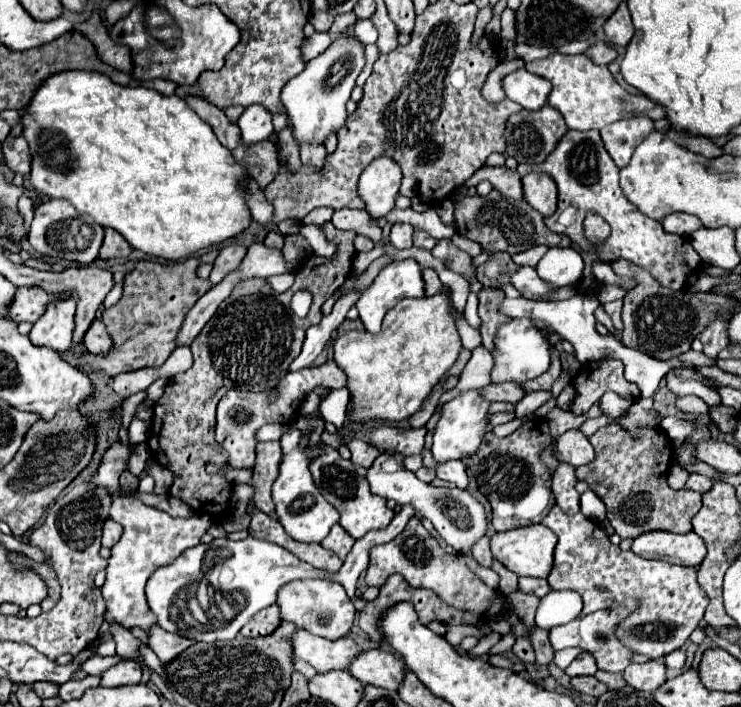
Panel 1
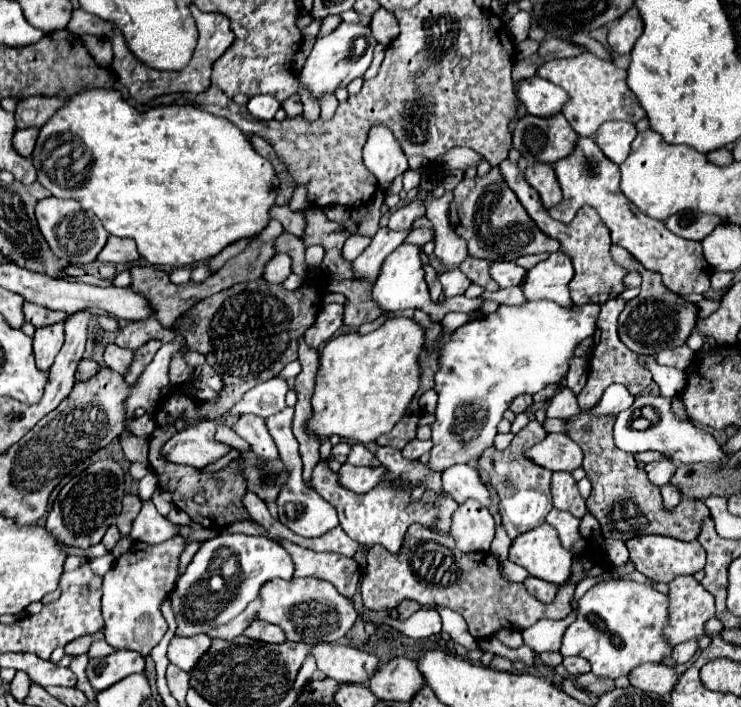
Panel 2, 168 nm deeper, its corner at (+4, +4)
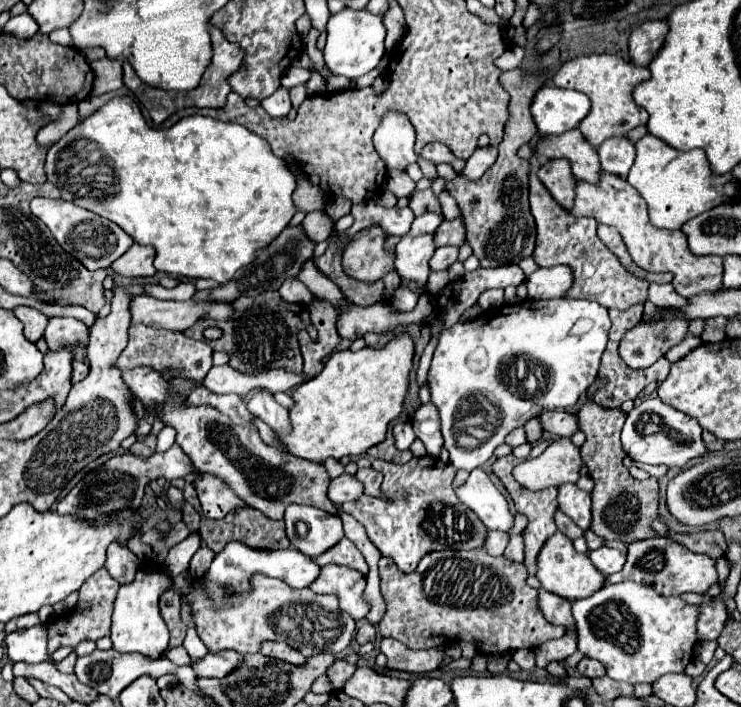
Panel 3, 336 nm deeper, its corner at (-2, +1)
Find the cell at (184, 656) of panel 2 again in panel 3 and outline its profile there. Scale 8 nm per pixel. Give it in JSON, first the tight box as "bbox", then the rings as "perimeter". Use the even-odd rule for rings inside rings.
{"bbox":[193,651,243,679],"perimeter":[[[219,651],[219,653],[207,653],[201,659],[193,659],[193,671],[197,677],[217,677],[223,679],[227,673],[231,673],[239,663],[243,655],[237,651]]]}

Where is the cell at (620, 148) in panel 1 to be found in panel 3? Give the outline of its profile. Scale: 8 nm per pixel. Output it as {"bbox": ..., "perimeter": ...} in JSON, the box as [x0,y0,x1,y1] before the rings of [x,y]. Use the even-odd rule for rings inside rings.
{"bbox":[597,135,635,177],"perimeter":[[[617,135],[603,141],[603,145],[597,149],[597,155],[601,159],[601,167],[607,173],[627,177],[635,159],[635,147],[633,141],[629,141],[625,135]]]}

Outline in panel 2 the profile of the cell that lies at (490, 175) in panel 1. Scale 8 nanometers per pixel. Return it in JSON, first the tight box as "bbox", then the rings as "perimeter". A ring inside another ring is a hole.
{"bbox":[499,160,629,304],"perimeter":[[[503,160],[499,164],[501,168],[501,174],[505,176],[505,182],[509,184],[509,188],[513,188],[513,192],[517,194],[519,202],[525,206],[527,214],[535,220],[535,224],[541,228],[541,232],[545,232],[549,238],[555,238],[559,242],[559,250],[571,258],[573,262],[573,268],[575,268],[575,276],[569,284],[571,288],[571,300],[573,304],[589,304],[589,302],[595,302],[595,304],[603,304],[611,298],[617,298],[623,290],[625,290],[625,284],[623,284],[623,278],[629,274],[625,268],[621,268],[619,264],[615,264],[611,260],[611,254],[609,254],[609,248],[611,248],[611,238],[609,238],[609,230],[605,228],[603,220],[599,218],[599,214],[595,212],[595,208],[591,206],[583,206],[577,216],[573,218],[573,222],[569,224],[563,224],[563,222],[557,222],[553,220],[545,206],[541,204],[539,200],[539,194],[535,188],[531,188],[523,176],[523,172],[519,170],[517,162],[511,162],[511,160]]]}

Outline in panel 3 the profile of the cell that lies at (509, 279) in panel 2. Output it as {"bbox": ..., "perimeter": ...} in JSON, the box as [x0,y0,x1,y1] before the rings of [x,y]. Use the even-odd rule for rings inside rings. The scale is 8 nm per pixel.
{"bbox":[439,265,525,325],"perimeter":[[[503,265],[503,267],[483,268],[465,273],[461,279],[449,283],[445,291],[439,295],[439,309],[445,311],[445,325],[455,325],[461,313],[471,307],[479,293],[493,287],[509,287],[521,285],[525,281],[525,273],[519,265]]]}

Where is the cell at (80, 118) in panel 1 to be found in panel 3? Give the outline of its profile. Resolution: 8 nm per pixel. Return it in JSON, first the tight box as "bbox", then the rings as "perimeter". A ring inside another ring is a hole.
{"bbox":[45,95,297,283],"perimeter":[[[127,95],[113,97],[109,103],[105,103],[101,109],[97,109],[93,115],[85,117],[79,125],[75,125],[71,131],[67,131],[67,135],[63,135],[57,143],[53,143],[47,151],[45,175],[47,175],[47,181],[51,181],[51,183],[55,183],[55,187],[59,187],[61,197],[65,201],[77,203],[77,205],[81,205],[81,207],[85,207],[101,217],[107,217],[109,221],[117,223],[123,231],[127,231],[127,235],[131,235],[133,241],[137,241],[141,245],[153,245],[155,247],[155,269],[165,271],[165,273],[175,275],[175,277],[211,277],[219,283],[231,281],[235,271],[245,267],[247,263],[251,263],[255,259],[257,249],[267,247],[287,227],[291,217],[297,213],[293,199],[291,199],[293,189],[297,187],[295,177],[287,169],[285,161],[271,153],[271,147],[265,139],[261,139],[253,131],[245,129],[243,125],[223,123],[223,121],[217,121],[213,117],[199,117],[199,115],[183,117],[167,129],[149,127],[147,121],[143,119],[139,107],[135,105],[135,101]]]}

